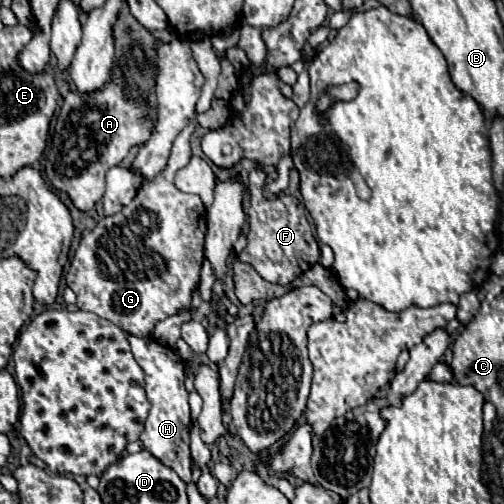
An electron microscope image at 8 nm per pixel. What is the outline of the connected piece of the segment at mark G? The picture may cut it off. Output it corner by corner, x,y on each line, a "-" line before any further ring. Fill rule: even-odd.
190,121
190,125
180,131
172,145
172,155
166,169
152,183
144,183
130,205
112,217
102,217
98,225
82,237
66,273
68,287
76,293
76,305
82,311
92,311
136,337
150,337
154,333
154,325
174,315
178,309
188,307
192,293
198,289
200,265
204,261
206,207
198,195
182,193
174,185
176,171
186,167
190,161
190,135
194,133
194,127
194,121

